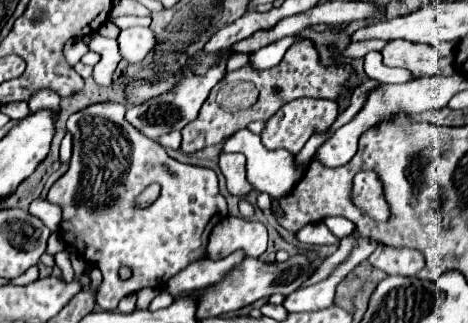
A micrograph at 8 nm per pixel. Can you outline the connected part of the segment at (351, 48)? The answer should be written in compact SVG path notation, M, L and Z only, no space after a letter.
M366 40L361 42L351 41L346 50L339 54L344 58L358 59L364 57L368 52L381 51L387 42L383 40Z

